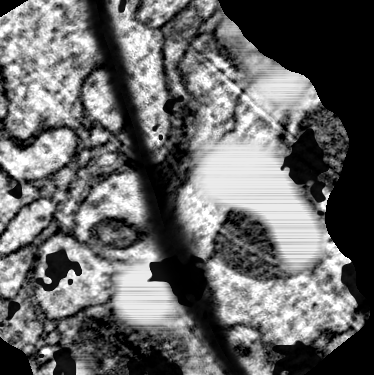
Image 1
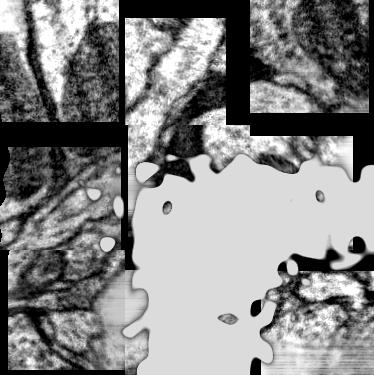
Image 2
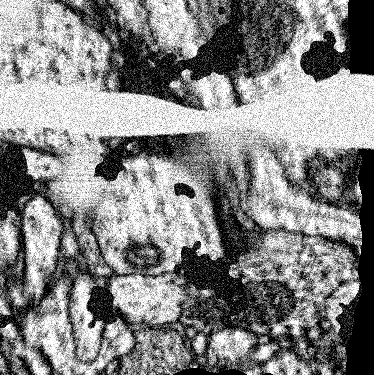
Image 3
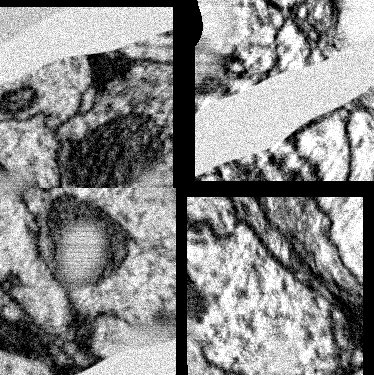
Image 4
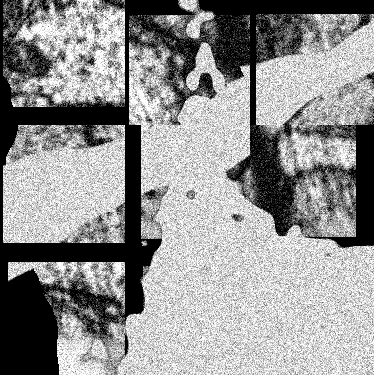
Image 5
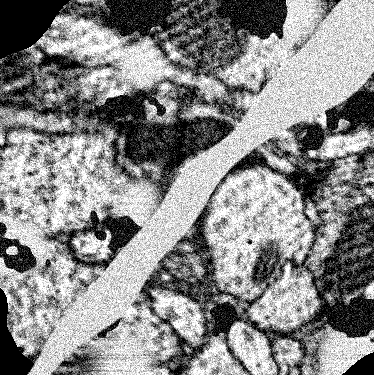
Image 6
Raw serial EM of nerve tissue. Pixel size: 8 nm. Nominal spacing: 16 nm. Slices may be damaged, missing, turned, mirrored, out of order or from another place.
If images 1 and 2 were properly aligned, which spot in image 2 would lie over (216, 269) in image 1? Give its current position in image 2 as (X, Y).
(132, 90)

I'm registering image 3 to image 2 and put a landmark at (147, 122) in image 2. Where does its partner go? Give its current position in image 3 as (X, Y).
(219, 103)

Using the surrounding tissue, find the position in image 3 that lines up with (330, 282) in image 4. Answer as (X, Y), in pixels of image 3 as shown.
(125, 32)

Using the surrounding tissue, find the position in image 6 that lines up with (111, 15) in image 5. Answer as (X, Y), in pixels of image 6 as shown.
(61, 145)

